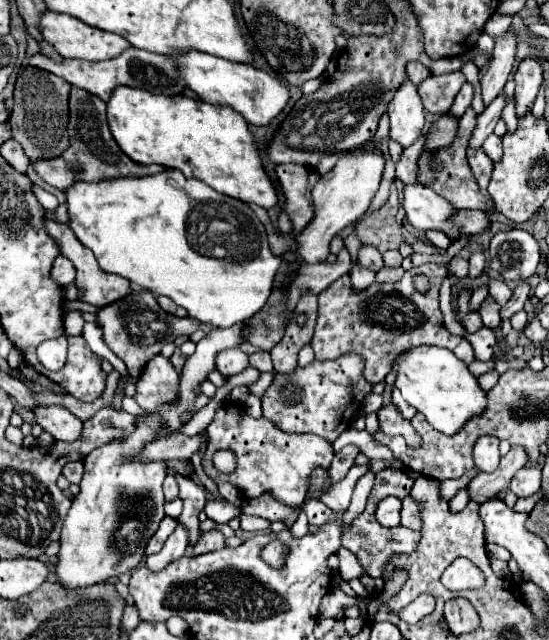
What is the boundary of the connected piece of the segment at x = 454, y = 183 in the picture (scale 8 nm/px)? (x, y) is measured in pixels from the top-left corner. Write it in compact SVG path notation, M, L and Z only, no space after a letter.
M468 107L468 111L464 113L462 121L460 121L460 129L456 133L456 139L450 147L444 147L436 153L422 153L420 157L420 183L422 185L428 185L432 187L438 195L442 195L446 201L450 201L456 209L480 209L480 211L496 211L494 209L494 201L486 195L482 195L472 171L470 171L470 165L466 161L466 149L468 149L468 141L472 137L472 131L476 129L476 111L472 107Z

